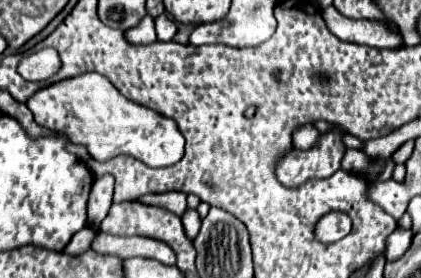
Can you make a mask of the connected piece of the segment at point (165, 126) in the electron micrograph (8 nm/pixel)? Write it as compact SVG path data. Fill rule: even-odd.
M81 73L43 87L27 99L27 107L39 125L67 133L73 141L87 145L97 161L111 161L119 153L131 153L149 167L167 167L183 157L185 137L179 127L171 119L123 97L99 73Z

